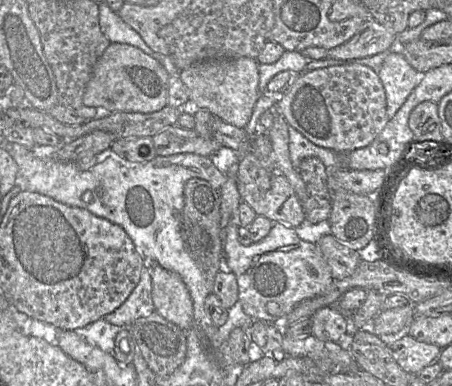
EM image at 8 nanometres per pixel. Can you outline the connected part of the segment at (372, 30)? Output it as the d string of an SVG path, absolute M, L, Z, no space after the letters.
M375 19L366 20L347 42L328 50L330 59L353 60L388 50L397 34Z

